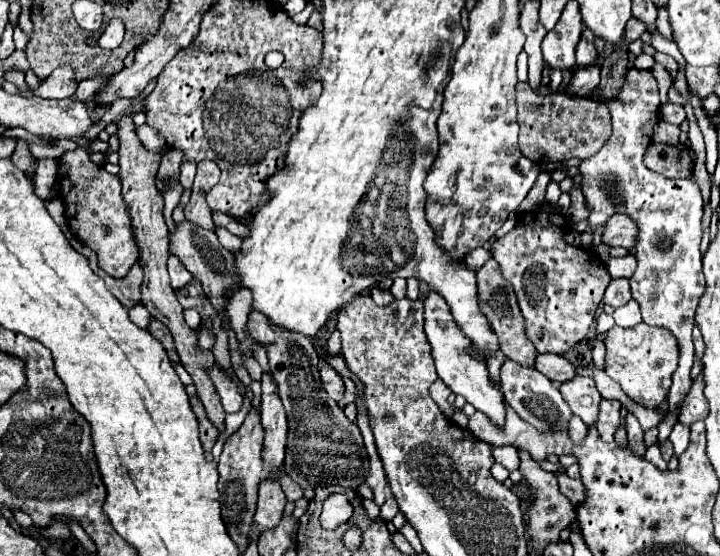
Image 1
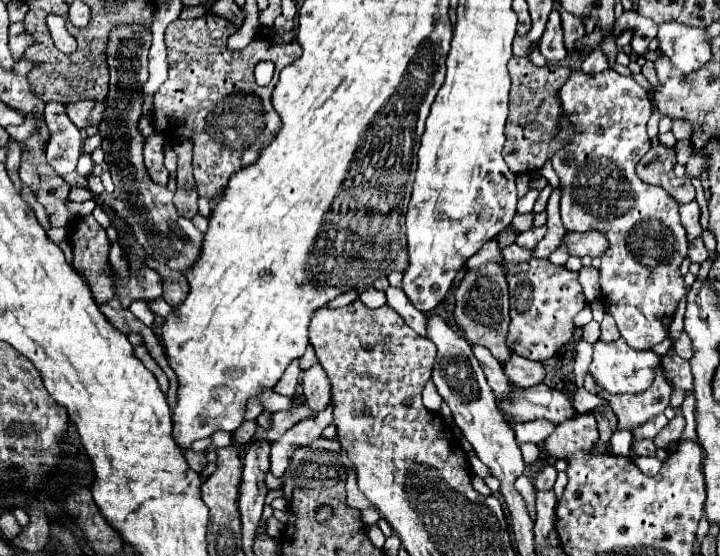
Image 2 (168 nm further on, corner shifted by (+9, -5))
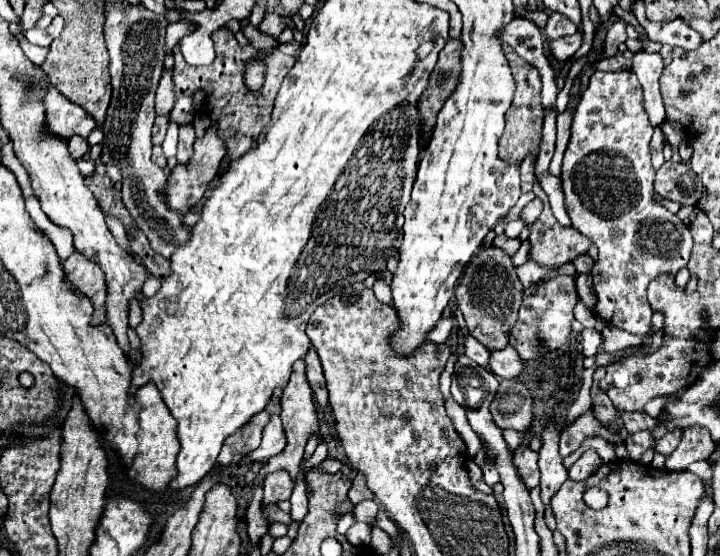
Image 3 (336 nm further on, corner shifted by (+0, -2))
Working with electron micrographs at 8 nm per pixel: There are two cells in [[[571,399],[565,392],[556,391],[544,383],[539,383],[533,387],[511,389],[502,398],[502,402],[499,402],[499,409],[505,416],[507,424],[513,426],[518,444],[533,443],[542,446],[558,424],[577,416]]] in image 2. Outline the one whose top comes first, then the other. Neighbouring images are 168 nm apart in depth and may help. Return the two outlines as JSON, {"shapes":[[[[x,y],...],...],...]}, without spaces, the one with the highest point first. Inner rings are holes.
{"shapes":[[[[539,383],[533,387],[511,389],[499,402],[499,409],[511,426],[536,420],[545,420],[558,426],[577,416],[571,399],[565,392]]],[[[536,420],[534,422],[514,424],[513,430],[518,444],[533,443],[542,446],[556,426],[552,422]]]]}

